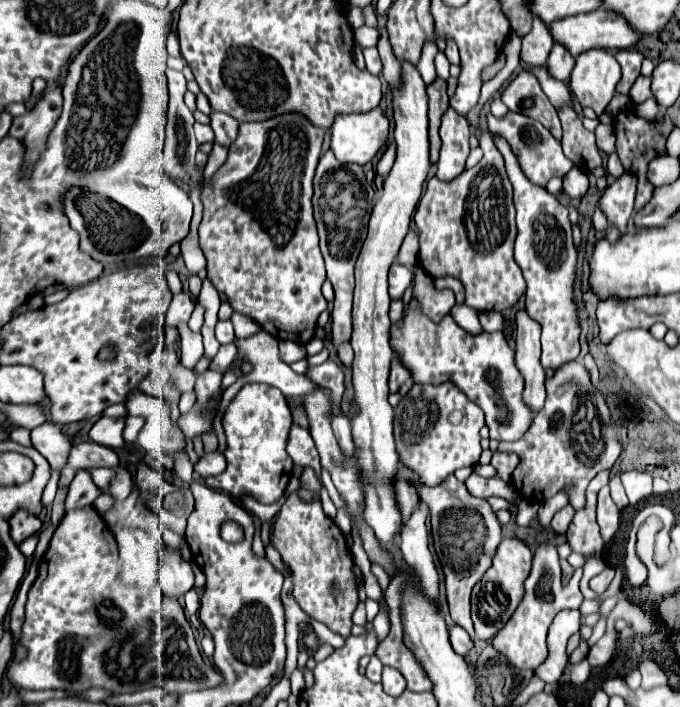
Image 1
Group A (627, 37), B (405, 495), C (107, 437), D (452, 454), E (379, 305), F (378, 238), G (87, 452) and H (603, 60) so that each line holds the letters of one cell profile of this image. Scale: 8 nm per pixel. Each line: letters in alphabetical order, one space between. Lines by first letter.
A
B
C
D
E F
G
H

